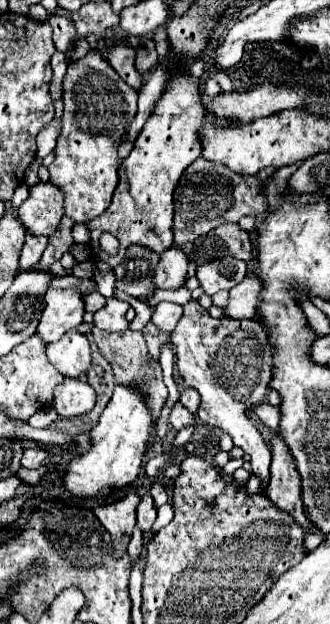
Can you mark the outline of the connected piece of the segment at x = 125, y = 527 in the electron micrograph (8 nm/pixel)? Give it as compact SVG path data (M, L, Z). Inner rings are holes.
M127 489L127 497L103 505L95 509L95 517L101 521L105 531L109 531L113 539L113 557L121 559L125 555L125 549L131 541L131 533L135 527L135 509L139 505L141 497L135 493L135 489Z

